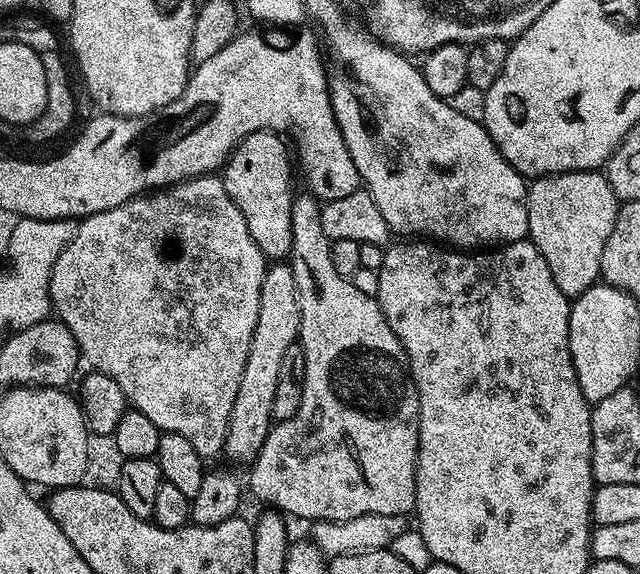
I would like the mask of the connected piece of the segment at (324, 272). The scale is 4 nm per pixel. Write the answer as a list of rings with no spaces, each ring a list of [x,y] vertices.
[[[309,193],[295,194],[292,201],[292,249],[288,256],[288,262],[292,273],[296,277],[296,293],[300,301],[300,329],[298,337],[303,349],[306,351],[304,361],[304,401],[300,401],[300,409],[296,409],[296,417],[292,417],[283,423],[275,422],[270,428],[268,437],[260,449],[260,453],[249,464],[250,483],[248,479],[248,491],[255,495],[260,502],[266,503],[267,508],[277,509],[283,516],[295,515],[298,519],[310,519],[309,521],[321,521],[341,525],[349,524],[356,517],[365,515],[396,515],[406,517],[414,510],[416,501],[416,457],[418,456],[418,390],[410,376],[410,362],[406,356],[404,345],[392,333],[392,325],[384,317],[377,298],[357,287],[354,279],[345,279],[336,273],[332,266],[331,240],[324,233],[320,225],[320,213],[322,203]]]

